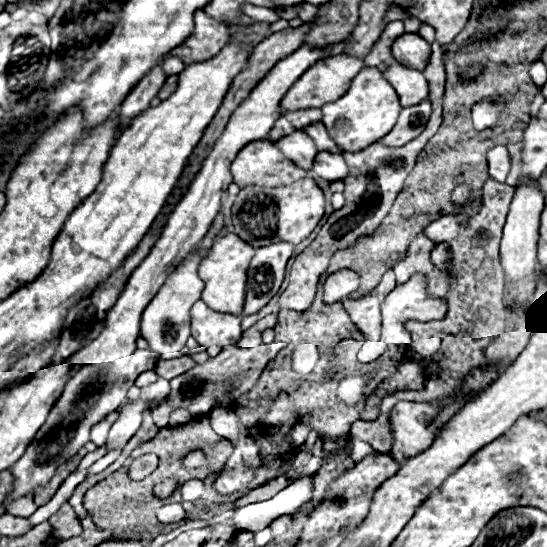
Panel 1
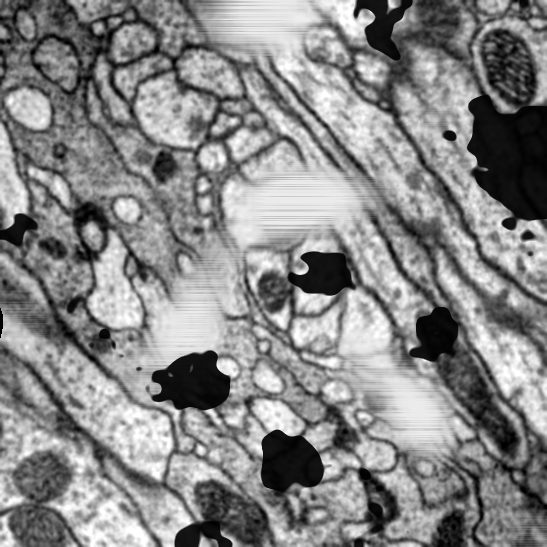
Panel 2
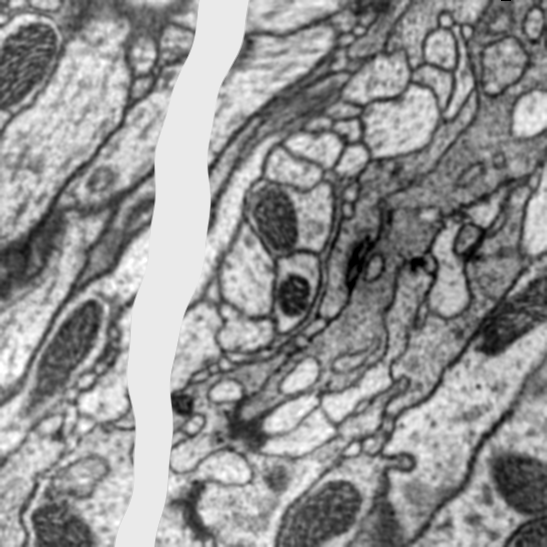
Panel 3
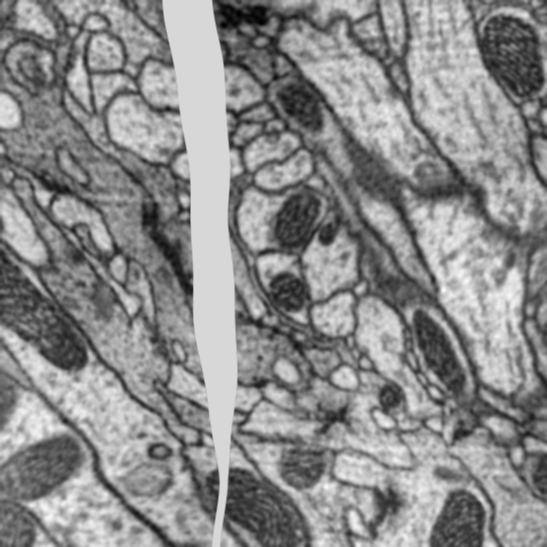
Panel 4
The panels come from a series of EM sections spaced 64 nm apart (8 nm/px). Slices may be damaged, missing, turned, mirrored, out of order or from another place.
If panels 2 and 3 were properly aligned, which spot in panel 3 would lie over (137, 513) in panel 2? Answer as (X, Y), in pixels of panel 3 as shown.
(428, 523)

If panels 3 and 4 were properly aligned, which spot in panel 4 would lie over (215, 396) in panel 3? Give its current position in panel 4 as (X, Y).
(357, 384)

